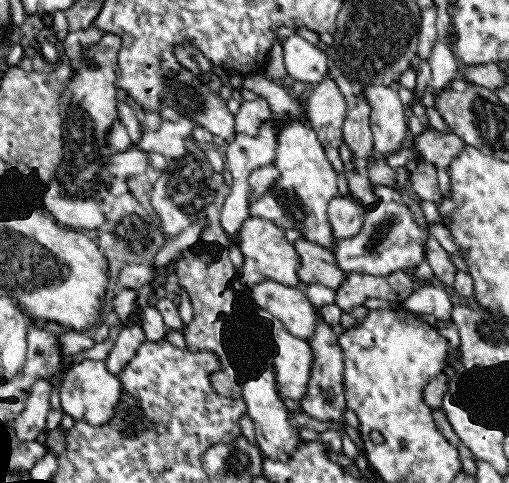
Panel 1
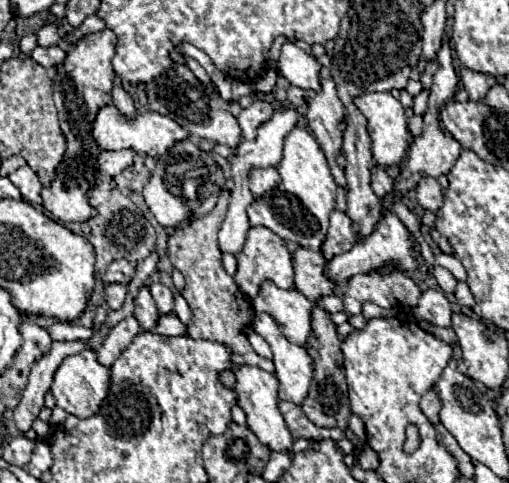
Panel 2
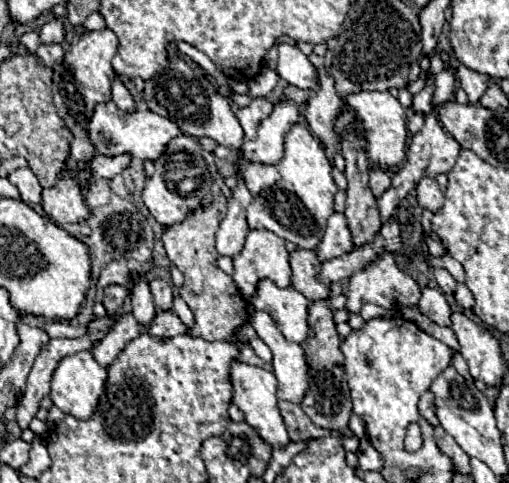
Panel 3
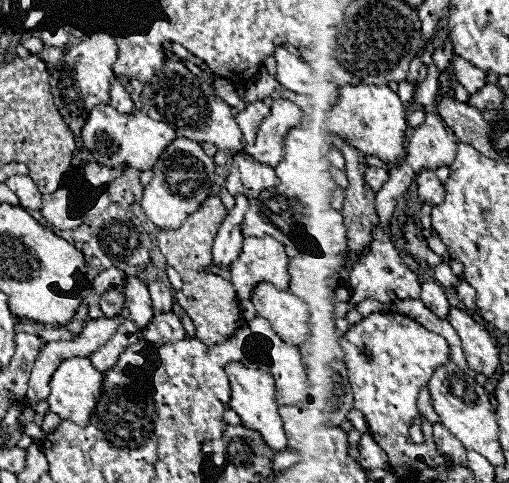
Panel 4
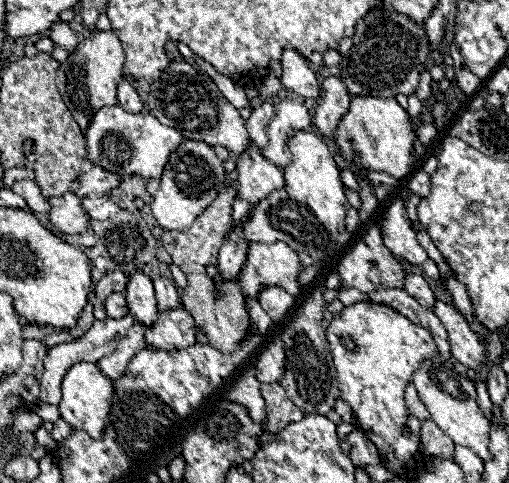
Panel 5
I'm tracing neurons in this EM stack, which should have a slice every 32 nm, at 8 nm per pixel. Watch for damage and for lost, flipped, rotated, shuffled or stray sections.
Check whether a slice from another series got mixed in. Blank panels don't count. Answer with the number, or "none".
none

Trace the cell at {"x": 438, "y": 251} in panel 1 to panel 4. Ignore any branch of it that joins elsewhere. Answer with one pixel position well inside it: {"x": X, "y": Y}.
{"x": 443, "y": 273}

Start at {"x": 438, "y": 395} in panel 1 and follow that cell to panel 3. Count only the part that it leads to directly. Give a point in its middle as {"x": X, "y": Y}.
{"x": 428, "y": 408}

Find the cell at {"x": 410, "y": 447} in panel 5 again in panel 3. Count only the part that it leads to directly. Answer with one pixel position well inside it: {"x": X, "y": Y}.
{"x": 389, "y": 363}

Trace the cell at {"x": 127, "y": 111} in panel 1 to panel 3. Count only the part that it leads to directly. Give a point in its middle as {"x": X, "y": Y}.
{"x": 121, "y": 97}

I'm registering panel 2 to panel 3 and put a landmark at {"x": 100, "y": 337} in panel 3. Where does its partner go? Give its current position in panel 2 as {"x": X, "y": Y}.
{"x": 100, "y": 337}

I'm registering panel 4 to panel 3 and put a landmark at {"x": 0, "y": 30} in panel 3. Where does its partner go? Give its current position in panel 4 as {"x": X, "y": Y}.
{"x": 0, "y": 35}

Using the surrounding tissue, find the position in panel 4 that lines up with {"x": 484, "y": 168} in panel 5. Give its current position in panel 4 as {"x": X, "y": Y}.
{"x": 494, "y": 173}

